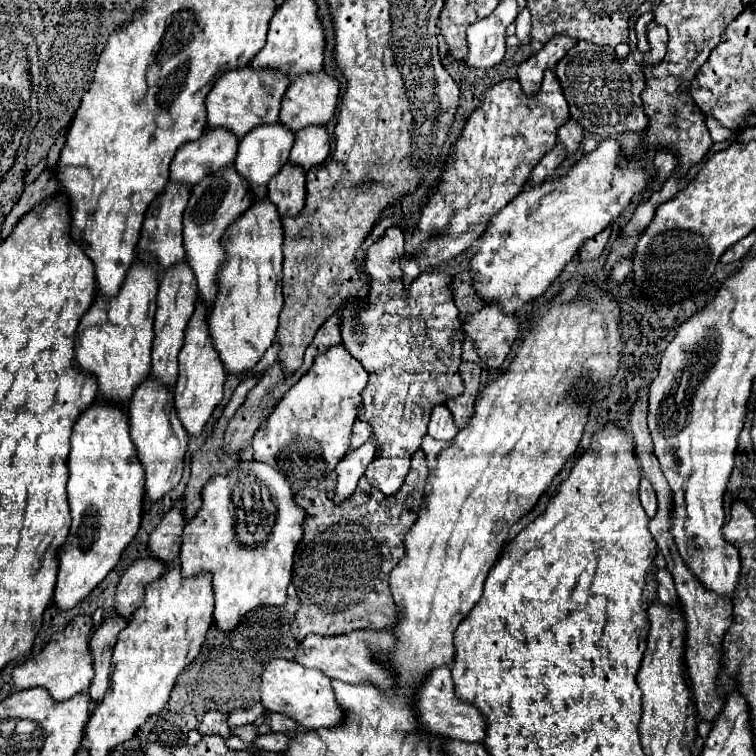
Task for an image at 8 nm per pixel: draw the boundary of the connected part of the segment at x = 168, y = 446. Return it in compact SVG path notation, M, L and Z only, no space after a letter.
M152 374L136 388L128 402L130 436L138 448L138 458L146 470L146 502L154 504L182 478L184 454L188 448L188 434L180 424L174 408L174 390L152 380Z

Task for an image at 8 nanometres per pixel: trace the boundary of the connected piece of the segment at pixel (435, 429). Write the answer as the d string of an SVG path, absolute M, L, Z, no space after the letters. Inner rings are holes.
M436 406L436 410L432 410L428 434L436 440L452 440L458 434L458 428L454 426L452 414L446 406Z

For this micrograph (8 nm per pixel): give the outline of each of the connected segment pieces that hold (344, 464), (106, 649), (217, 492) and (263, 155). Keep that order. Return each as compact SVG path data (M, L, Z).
M366 442L364 446L360 446L358 450L350 452L348 456L344 456L338 466L338 478L336 478L336 494L334 494L334 502L342 504L344 500L350 498L350 494L356 490L360 476L364 476L366 466L374 460L374 446L370 442Z
M112 610L104 614L102 626L94 632L90 640L90 654L94 658L94 678L88 688L92 704L98 704L104 698L104 692L110 686L110 656L116 644L118 632L128 624L128 620L116 616Z
M244 460L228 474L216 474L208 480L202 490L200 510L184 526L180 566L184 576L194 576L206 570L214 574L214 622L218 630L232 630L232 626L238 626L240 618L244 618L248 610L254 610L262 604L282 606L286 602L286 588L292 576L292 558L304 534L304 520L306 512L302 506L296 504L296 496L284 474L264 462Z
M274 122L268 126L256 126L244 136L244 140L240 140L238 156L236 156L236 170L244 178L248 178L250 184L254 186L254 198L262 198L266 194L268 180L276 176L278 170L288 162L292 144L294 144L294 132L282 122Z

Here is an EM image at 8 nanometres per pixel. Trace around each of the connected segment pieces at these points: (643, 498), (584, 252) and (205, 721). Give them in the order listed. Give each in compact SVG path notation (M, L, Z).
M640 486L640 502L642 502L642 508L646 510L648 518L654 518L654 514L656 514L656 492L652 490L652 486Z
M610 228L602 230L594 240L584 242L582 250L578 250L580 260L594 260L594 258L598 258L598 256L602 254L602 250L604 250L604 246L606 246L606 242L608 242L608 238L610 238Z
M210 710L206 712L206 716L202 718L202 722L198 724L198 732L204 736L204 734L218 734L222 738L228 738L230 736L230 728L228 728L228 716L218 712L218 710Z

